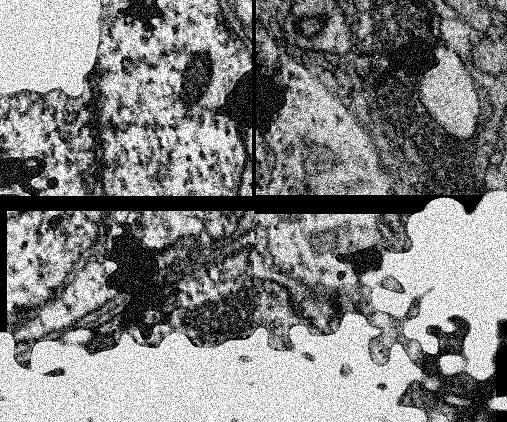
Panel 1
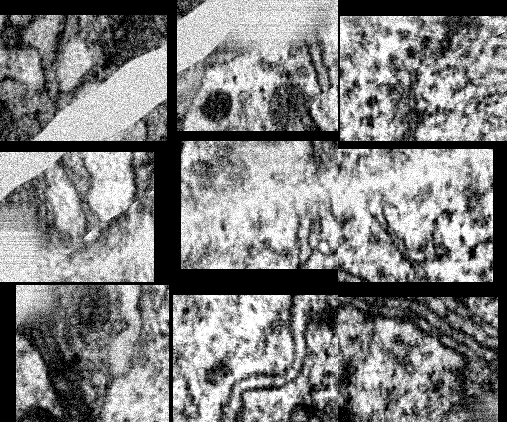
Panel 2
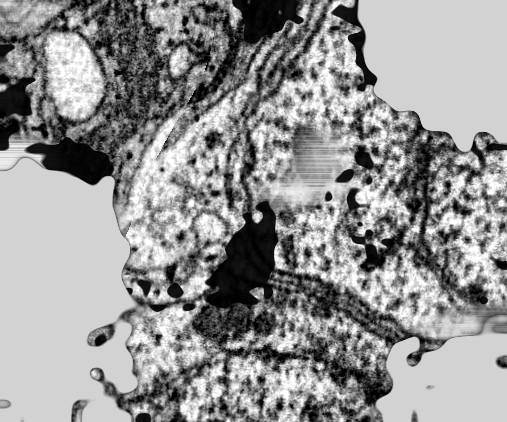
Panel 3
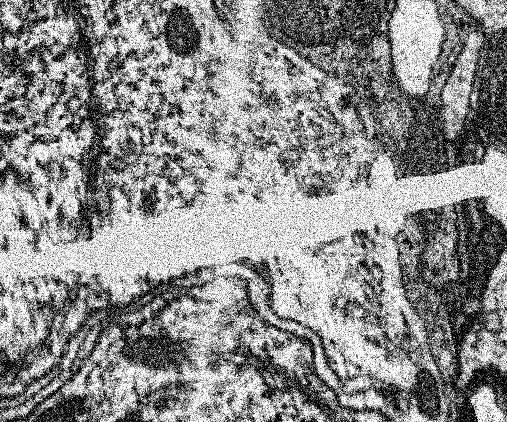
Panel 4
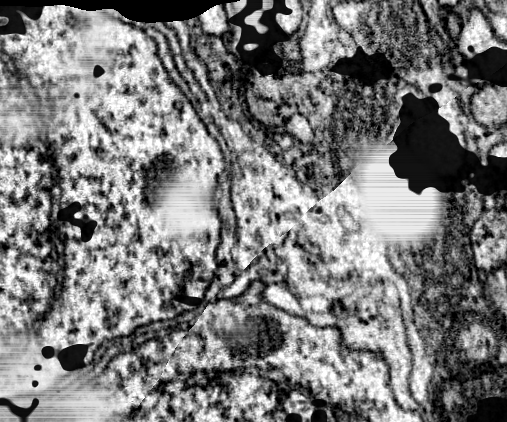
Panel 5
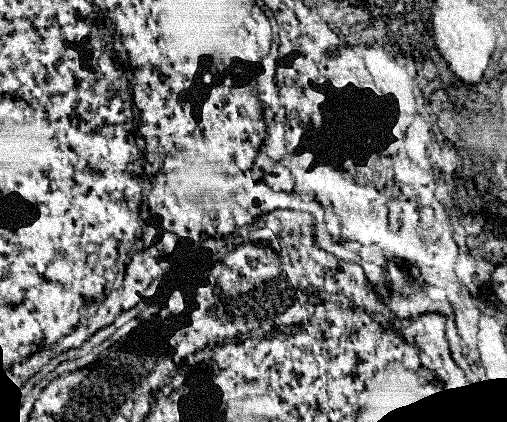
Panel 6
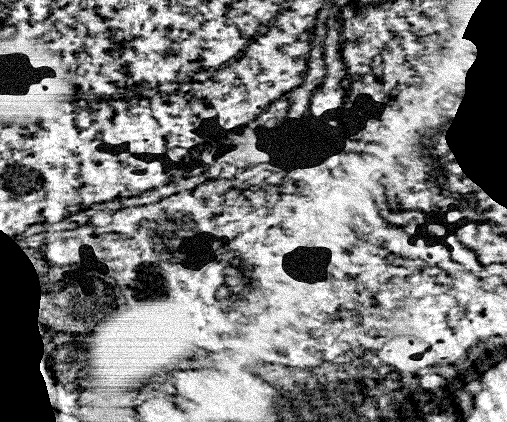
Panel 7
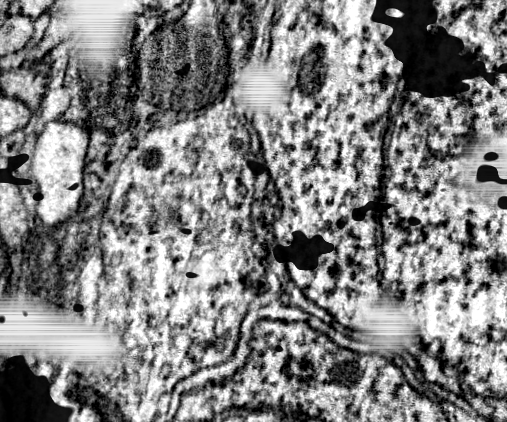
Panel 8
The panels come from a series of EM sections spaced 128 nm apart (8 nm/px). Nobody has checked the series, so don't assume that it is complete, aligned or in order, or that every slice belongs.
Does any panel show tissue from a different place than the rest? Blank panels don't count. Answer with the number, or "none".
none

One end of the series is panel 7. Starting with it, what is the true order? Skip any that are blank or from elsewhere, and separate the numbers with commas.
7, 2, 8, 4, 6, 1, 5, 3

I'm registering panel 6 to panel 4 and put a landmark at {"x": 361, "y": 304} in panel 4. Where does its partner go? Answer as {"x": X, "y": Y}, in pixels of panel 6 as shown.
{"x": 399, "y": 231}

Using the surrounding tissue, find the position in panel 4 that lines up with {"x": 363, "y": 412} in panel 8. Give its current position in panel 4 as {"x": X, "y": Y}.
{"x": 121, "y": 397}

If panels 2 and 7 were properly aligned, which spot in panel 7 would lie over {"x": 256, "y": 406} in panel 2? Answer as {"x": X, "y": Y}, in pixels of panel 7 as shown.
{"x": 404, "y": 214}

